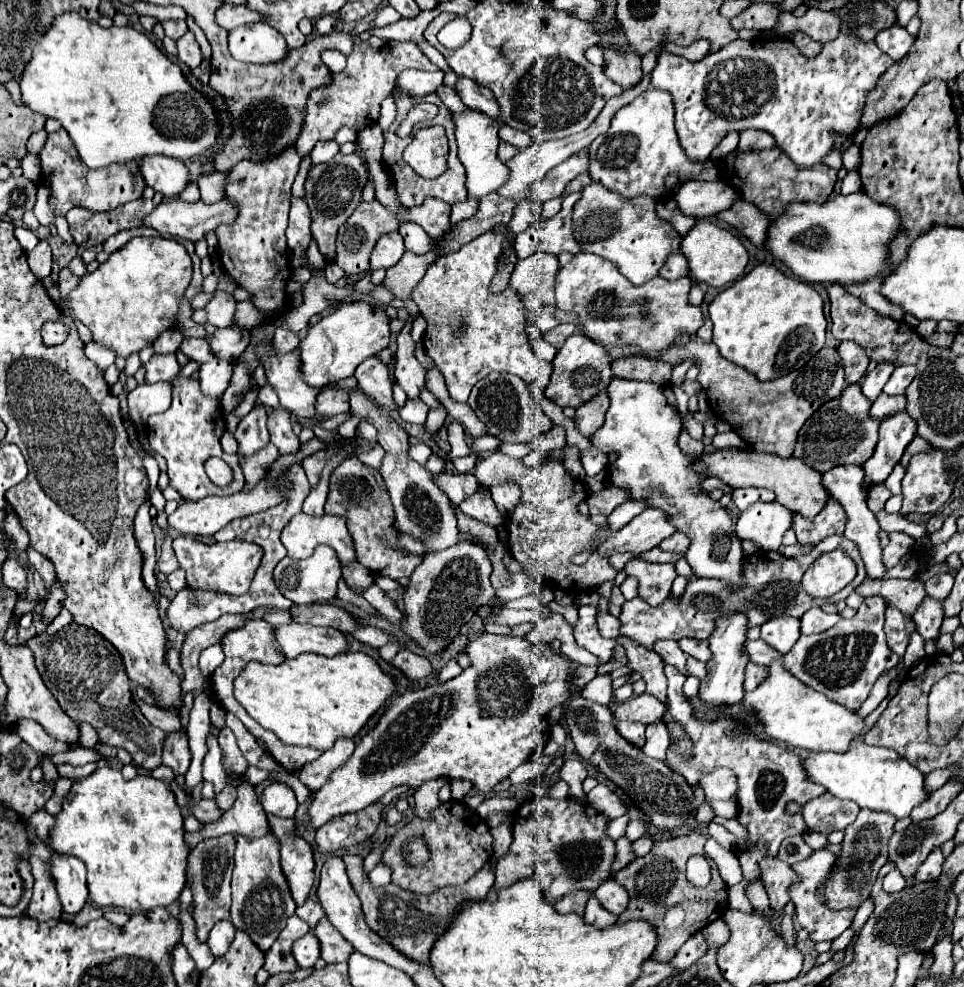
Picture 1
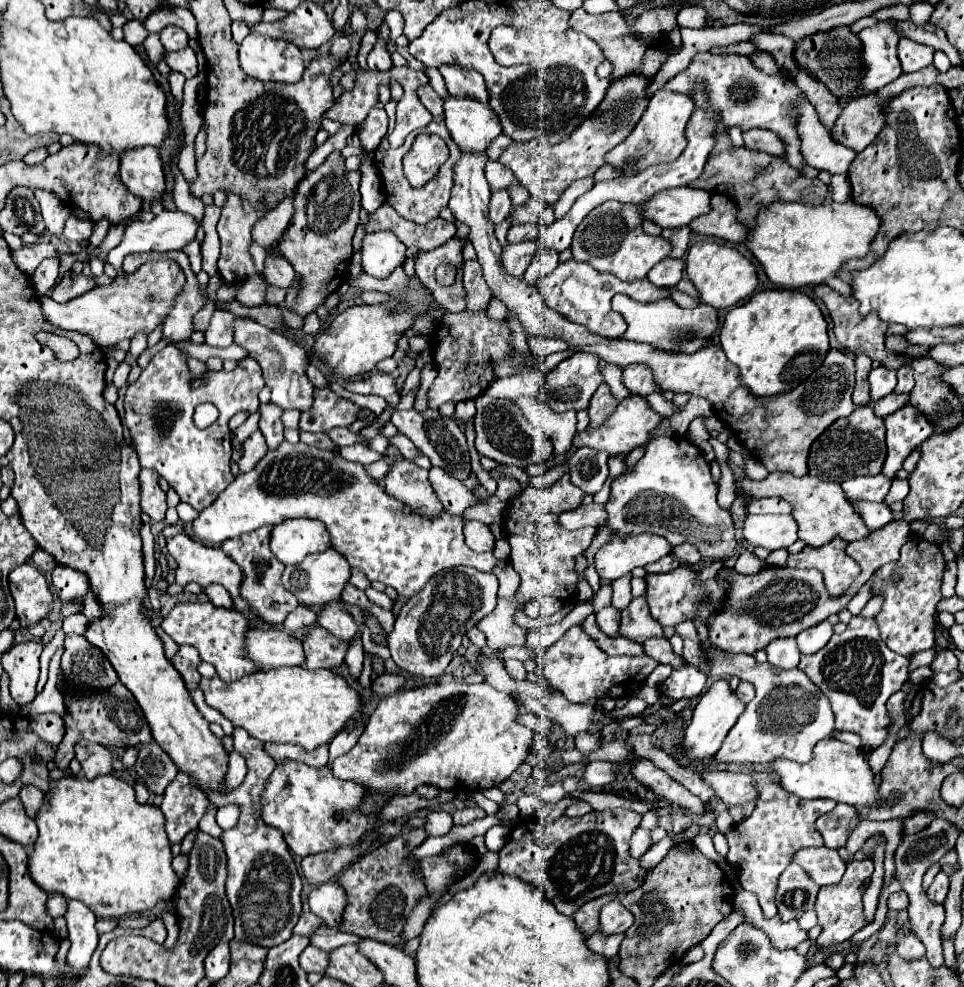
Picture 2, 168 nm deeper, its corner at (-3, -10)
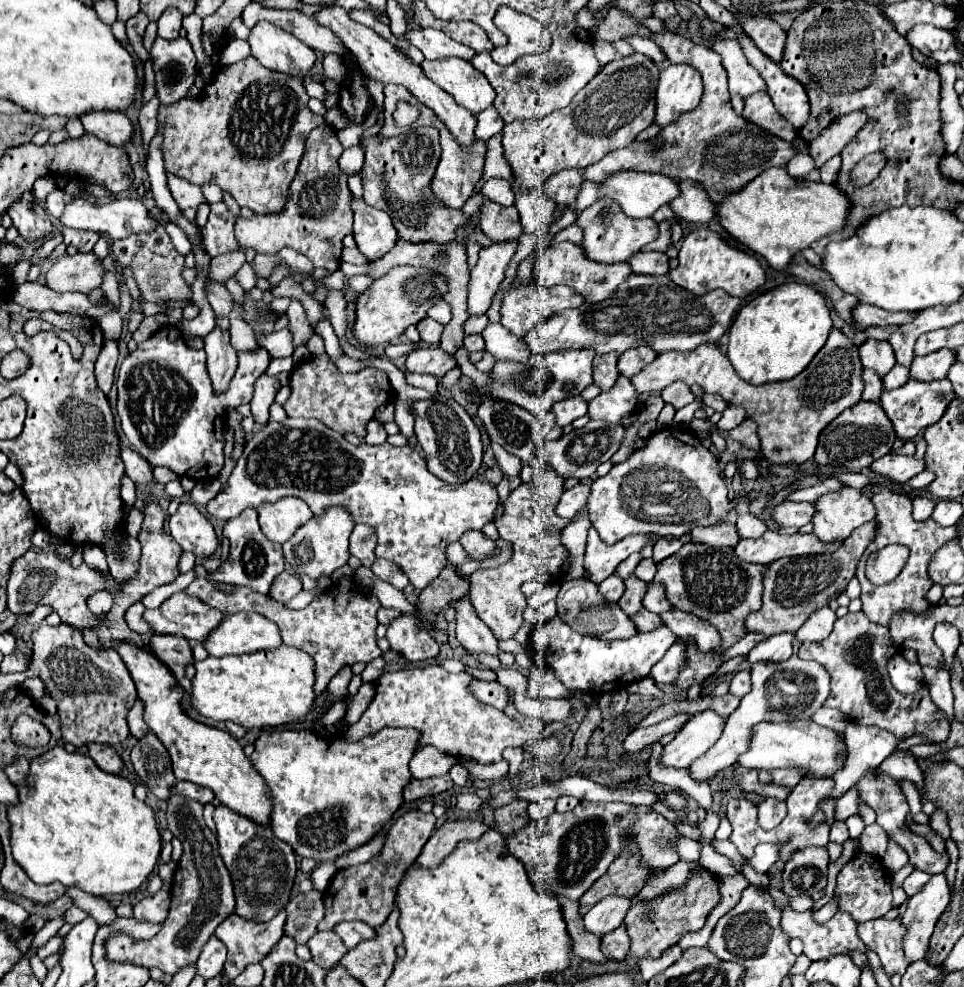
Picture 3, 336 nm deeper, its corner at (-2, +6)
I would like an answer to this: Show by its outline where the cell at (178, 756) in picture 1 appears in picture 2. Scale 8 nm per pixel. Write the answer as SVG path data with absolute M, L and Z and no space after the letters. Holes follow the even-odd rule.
M177 774L177 778L167 786L163 794L161 812L167 820L167 838L173 844L181 844L183 838L197 828L199 820L209 808L209 800L201 788L195 788L187 776Z

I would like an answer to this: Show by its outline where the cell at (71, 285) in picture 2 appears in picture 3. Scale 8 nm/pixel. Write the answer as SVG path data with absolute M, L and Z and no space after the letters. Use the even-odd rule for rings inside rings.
M94 252L88 254L74 254L74 256L62 256L46 274L48 286L56 292L84 292L89 294L102 284L104 268L102 262L94 256Z

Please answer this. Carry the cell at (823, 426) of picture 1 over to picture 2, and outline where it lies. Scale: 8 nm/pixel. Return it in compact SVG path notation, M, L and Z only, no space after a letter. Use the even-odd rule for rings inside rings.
M857 406L847 418L839 418L831 428L827 428L813 444L809 454L809 474L821 480L831 480L841 484L857 476L873 476L883 470L887 456L885 446L885 426L883 418L875 416L871 406Z

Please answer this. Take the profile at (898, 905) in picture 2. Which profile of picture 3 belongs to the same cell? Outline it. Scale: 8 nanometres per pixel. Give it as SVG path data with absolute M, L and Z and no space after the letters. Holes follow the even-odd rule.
M914 870L914 872L904 880L902 888L904 888L904 892L906 892L908 896L914 896L914 894L928 882L928 878L930 878L930 874L926 874L926 872L922 872L922 870Z

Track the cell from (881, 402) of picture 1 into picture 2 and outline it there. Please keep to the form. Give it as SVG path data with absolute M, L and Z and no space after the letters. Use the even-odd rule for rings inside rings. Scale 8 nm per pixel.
M891 392L891 394L883 396L881 400L873 402L873 410L875 410L875 414L877 414L879 418L885 418L885 416L889 416L891 412L903 408L907 402L909 402L909 394L895 394L895 392Z

